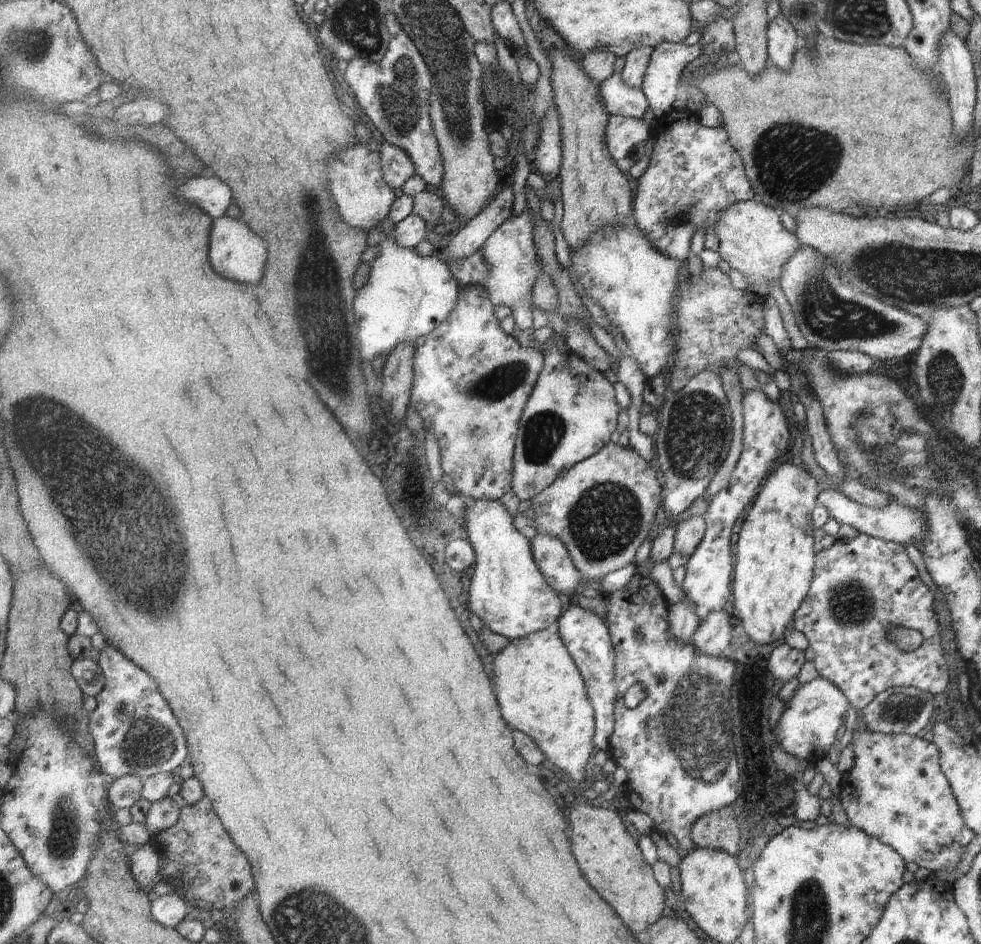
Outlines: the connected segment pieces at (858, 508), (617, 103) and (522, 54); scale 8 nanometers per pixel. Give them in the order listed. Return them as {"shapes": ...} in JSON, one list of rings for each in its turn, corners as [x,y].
{"shapes":[[[[819,488],[816,502],[817,504],[824,506],[828,515],[840,525],[847,524],[847,526],[855,528],[859,533],[865,533],[872,537],[885,539],[887,542],[891,541],[899,543],[900,545],[913,545],[920,542],[926,533],[926,522],[924,521],[922,514],[917,509],[901,506],[893,499],[889,500],[888,505],[874,509],[849,500],[849,498],[843,496],[839,491],[836,491],[833,488]]],[[[615,73],[600,84],[600,92],[612,115],[623,115],[638,119],[653,118],[647,95],[637,87],[629,86],[622,73]]],[[[503,1],[492,7],[492,17],[496,34],[502,38],[511,57],[516,64],[527,64],[533,62],[527,51],[527,42],[521,31],[521,26],[513,14],[511,3]]]]}

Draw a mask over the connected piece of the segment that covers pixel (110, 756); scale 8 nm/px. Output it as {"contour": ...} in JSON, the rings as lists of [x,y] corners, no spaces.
{"contour":[[[109,645],[100,652],[98,664],[106,684],[96,697],[98,705],[90,712],[89,726],[96,762],[102,772],[113,780],[135,775],[146,781],[156,774],[172,773],[179,768],[189,756],[187,738],[155,678],[131,662],[123,652]]]}

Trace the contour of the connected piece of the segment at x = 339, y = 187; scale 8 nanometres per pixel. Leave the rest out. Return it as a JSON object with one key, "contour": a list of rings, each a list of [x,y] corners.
{"contour":[[[371,135],[366,144],[360,145],[356,140],[349,150],[339,152],[329,160],[331,190],[339,204],[341,216],[352,227],[359,227],[366,231],[387,222],[396,198],[393,188],[389,186],[384,177],[383,154],[380,152],[380,144]]]}

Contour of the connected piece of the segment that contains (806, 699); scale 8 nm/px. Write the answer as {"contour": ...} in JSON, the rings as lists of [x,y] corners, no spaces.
{"contour":[[[817,676],[813,680],[798,686],[793,692],[791,698],[787,702],[783,702],[784,710],[781,713],[774,730],[775,742],[781,745],[783,751],[791,754],[797,759],[803,760],[804,763],[815,763],[827,755],[827,750],[831,748],[831,744],[835,742],[835,732],[837,728],[844,722],[845,711],[847,710],[848,700],[841,694],[841,691],[833,686],[832,682]]]}

